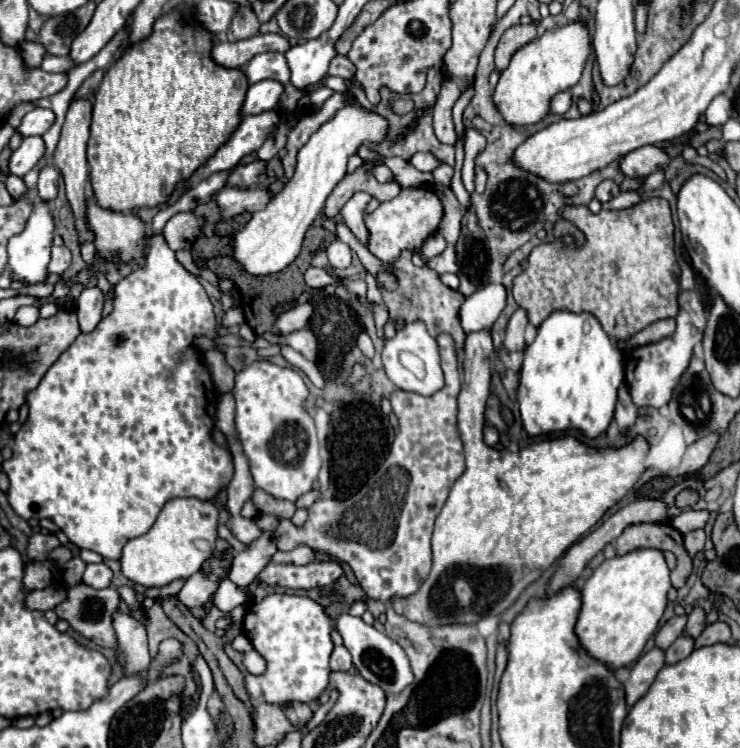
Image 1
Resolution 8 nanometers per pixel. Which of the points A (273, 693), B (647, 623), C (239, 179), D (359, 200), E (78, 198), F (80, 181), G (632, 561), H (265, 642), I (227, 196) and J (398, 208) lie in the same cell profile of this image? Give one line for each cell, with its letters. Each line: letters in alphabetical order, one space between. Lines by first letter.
A H
B G
C
D
E F
I
J

